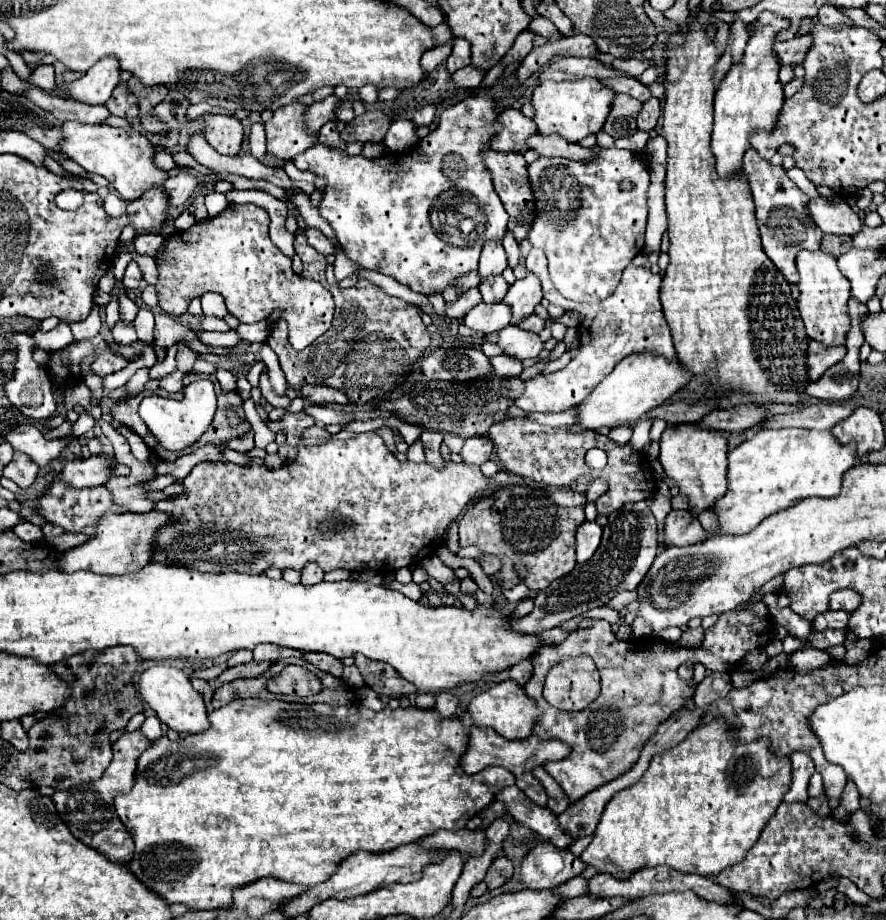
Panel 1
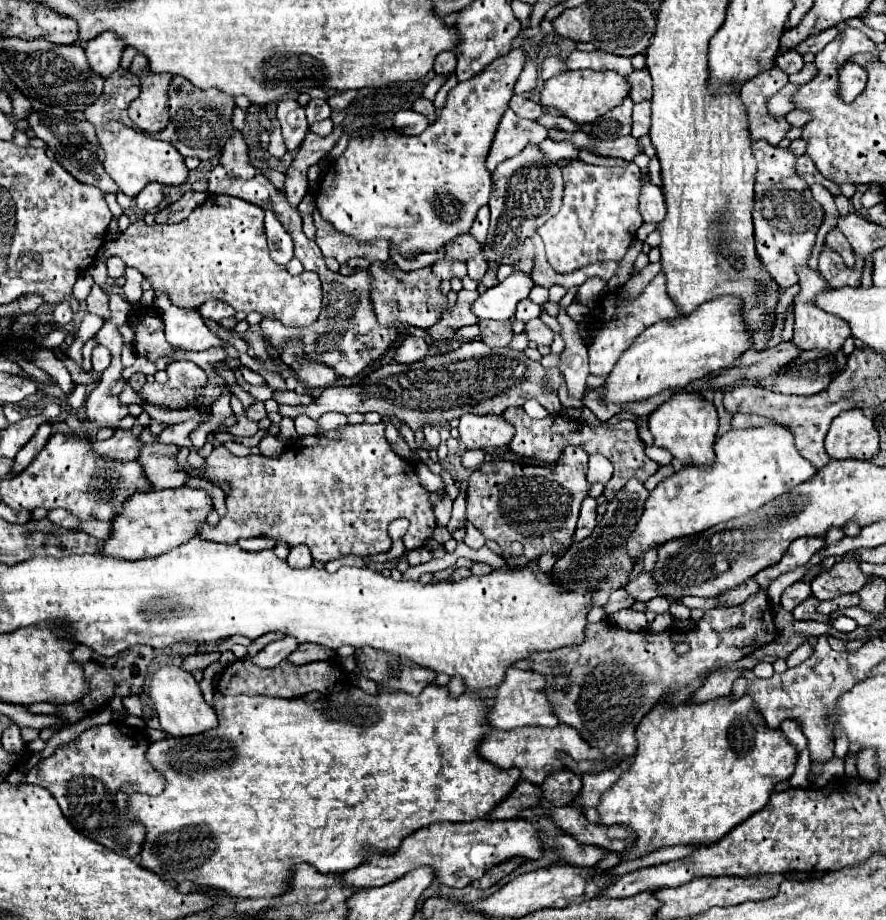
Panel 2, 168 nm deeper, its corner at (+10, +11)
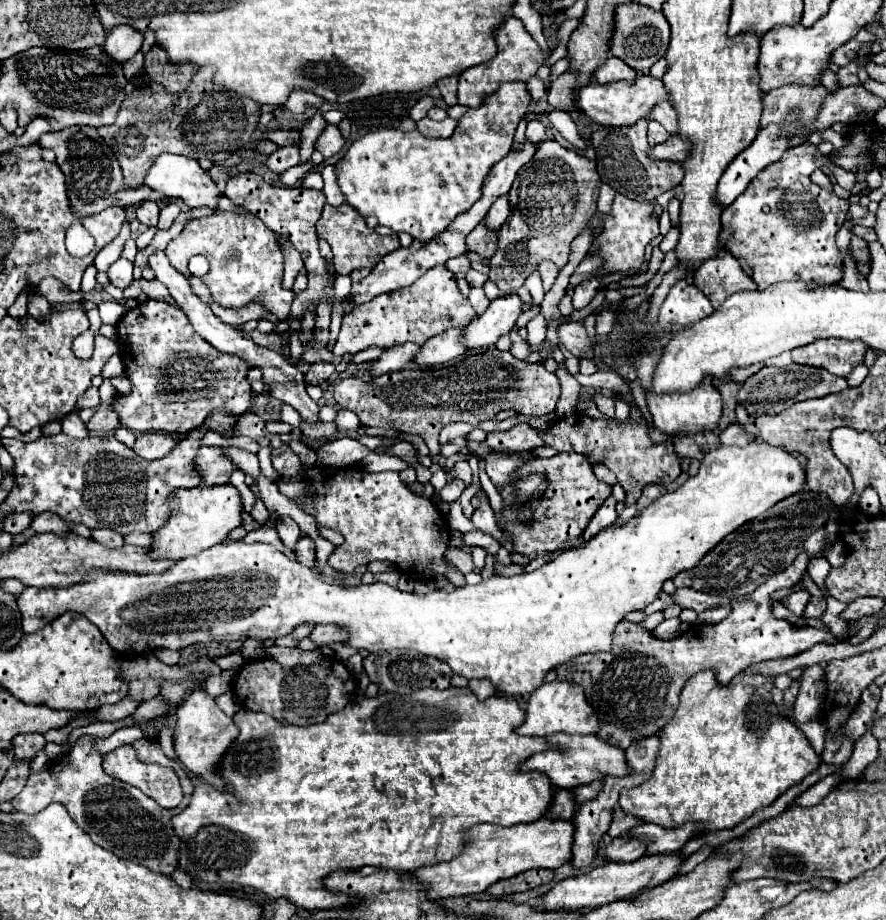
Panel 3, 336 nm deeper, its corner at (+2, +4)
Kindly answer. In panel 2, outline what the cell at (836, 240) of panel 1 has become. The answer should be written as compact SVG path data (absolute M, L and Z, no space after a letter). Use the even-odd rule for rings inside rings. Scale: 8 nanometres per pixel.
M832 229L832 231L826 235L826 245L828 245L830 249L834 247L834 251L842 255L842 259L844 259L844 263L846 263L848 267L854 265L854 253L852 253L852 247L850 247L848 239L844 237L844 233Z

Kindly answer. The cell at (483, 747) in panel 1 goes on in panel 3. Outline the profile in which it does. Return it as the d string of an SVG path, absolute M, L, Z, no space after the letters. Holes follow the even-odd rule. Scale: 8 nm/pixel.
M550 734L544 736L548 748L544 752L532 754L522 762L520 770L530 772L538 770L550 778L556 788L576 788L588 784L592 780L600 780L604 776L624 776L628 774L628 766L624 762L624 752L610 746L608 742L600 742L600 738L592 736L570 736L570 734Z

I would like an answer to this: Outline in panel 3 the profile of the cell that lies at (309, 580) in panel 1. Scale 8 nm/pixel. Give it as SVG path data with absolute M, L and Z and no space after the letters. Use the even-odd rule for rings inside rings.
M300 536L300 540L298 540L298 544L296 544L296 548L294 548L294 554L296 554L296 560L300 562L300 564L304 564L304 566L314 566L314 562L316 562L316 552L314 552L314 542L312 542L312 538L308 538L308 536Z

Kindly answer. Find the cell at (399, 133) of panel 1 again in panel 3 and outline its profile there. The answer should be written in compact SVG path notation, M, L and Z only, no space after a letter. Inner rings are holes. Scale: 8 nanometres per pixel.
M422 118L416 122L416 126L418 126L418 132L426 138L448 138L452 136L452 130L456 128L456 120L446 118L442 122L434 122L430 118Z

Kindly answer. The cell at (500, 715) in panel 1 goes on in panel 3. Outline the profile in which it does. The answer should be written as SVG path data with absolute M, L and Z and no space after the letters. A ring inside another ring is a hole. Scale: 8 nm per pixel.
M544 682L540 684L528 698L526 706L526 720L516 728L522 736L546 736L554 732L566 734L594 734L598 730L598 718L594 716L592 706L584 698L584 690L572 682Z

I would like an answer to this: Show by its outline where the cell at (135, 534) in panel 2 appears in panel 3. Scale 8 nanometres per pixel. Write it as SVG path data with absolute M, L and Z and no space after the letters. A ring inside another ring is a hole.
M232 484L220 486L198 486L198 488L180 488L168 498L170 516L164 526L152 532L150 558L168 558L180 560L188 556L196 556L210 546L222 542L232 528L240 526L240 510L242 500L238 490Z

